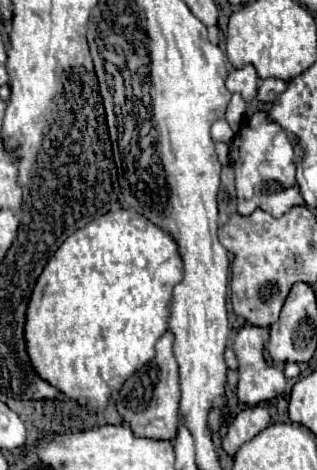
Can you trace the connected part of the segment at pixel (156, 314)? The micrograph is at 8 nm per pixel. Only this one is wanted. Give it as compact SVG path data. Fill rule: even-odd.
M119 209L119 211L111 211L111 213L105 213L105 215L101 215L99 219L95 219L93 223L89 223L87 227L83 227L83 229L77 229L71 237L67 237L67 241L63 241L63 245L53 253L53 257L51 257L51 261L47 261L47 265L43 267L43 273L39 275L39 281L35 283L35 289L33 289L33 293L31 293L31 301L29 301L29 305L27 305L27 321L25 321L25 337L27 337L27 355L31 357L31 365L33 365L33 369L35 369L35 373L39 373L39 377L43 377L49 385L53 385L55 389L59 389L59 393L63 393L67 399L71 399L71 401L75 401L79 407L85 407L89 413L101 413L105 407L107 407L107 401L111 399L111 395L107 397L107 389L109 391L119 391L121 389L121 385L137 371L137 369L141 369L147 361L151 361L151 357L155 357L155 343L157 343L157 339L167 331L167 321L169 321L169 307L171 307L171 297L173 297L173 287L181 281L181 277L183 277L183 263L181 263L181 257L179 257L179 253L177 253L177 243L163 231L163 229L159 229L159 227L155 227L149 219L145 219L143 215L139 215L139 213L131 213L131 211L127 211L127 209Z

